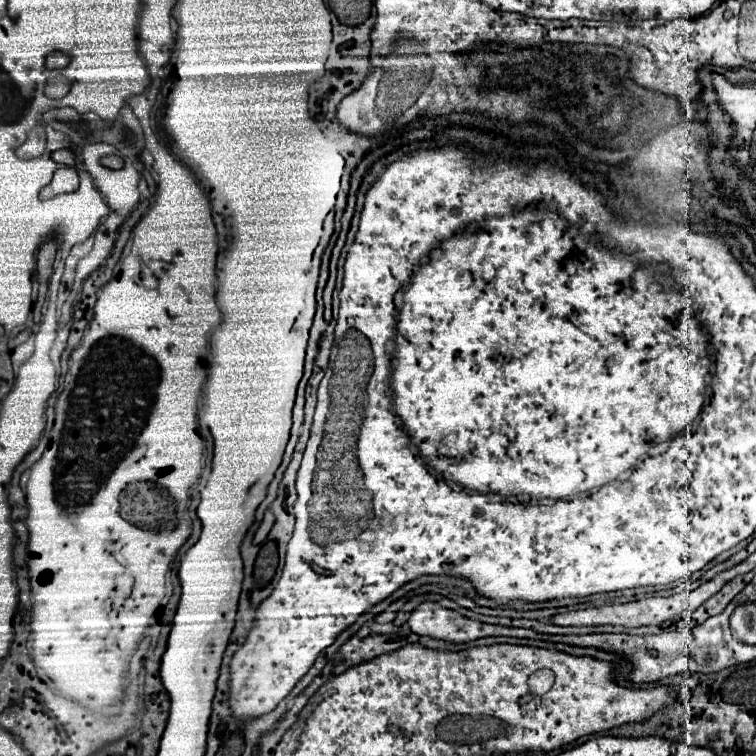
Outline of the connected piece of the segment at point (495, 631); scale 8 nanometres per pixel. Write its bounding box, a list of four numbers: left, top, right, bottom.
[410,602,536,644]

